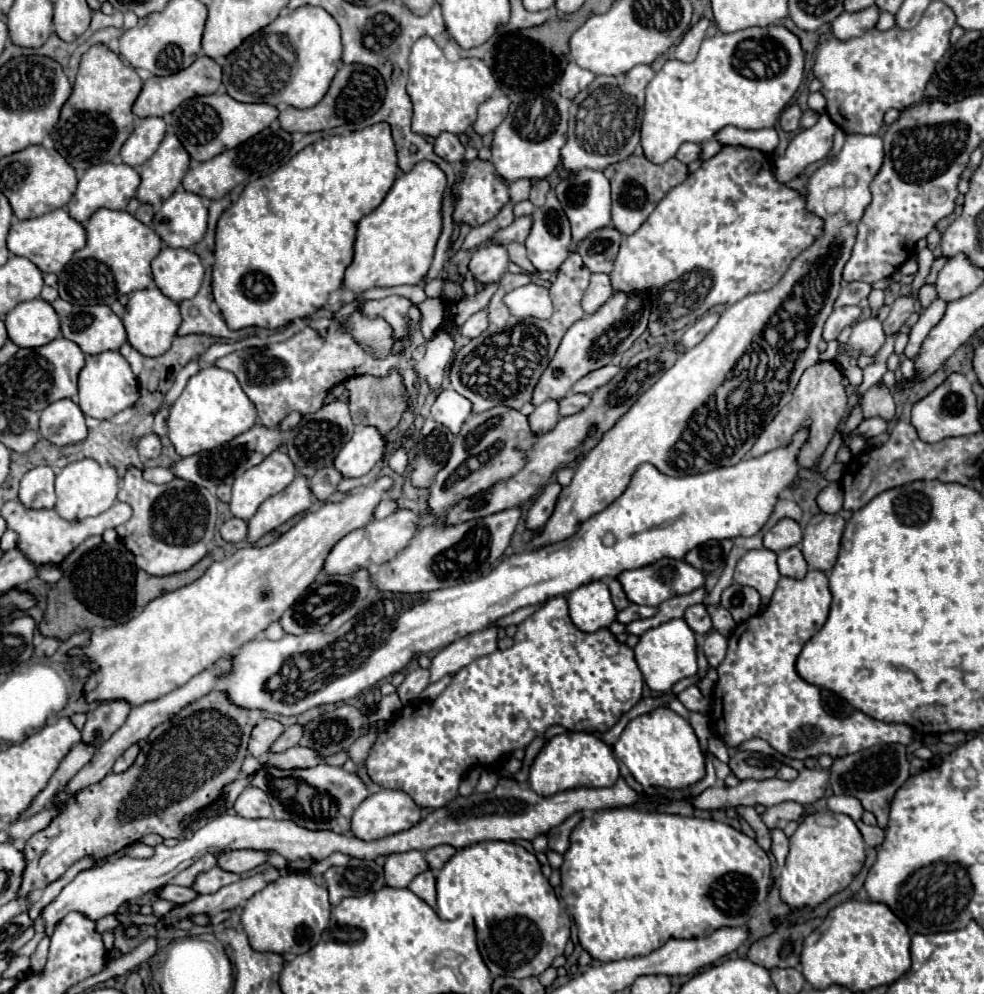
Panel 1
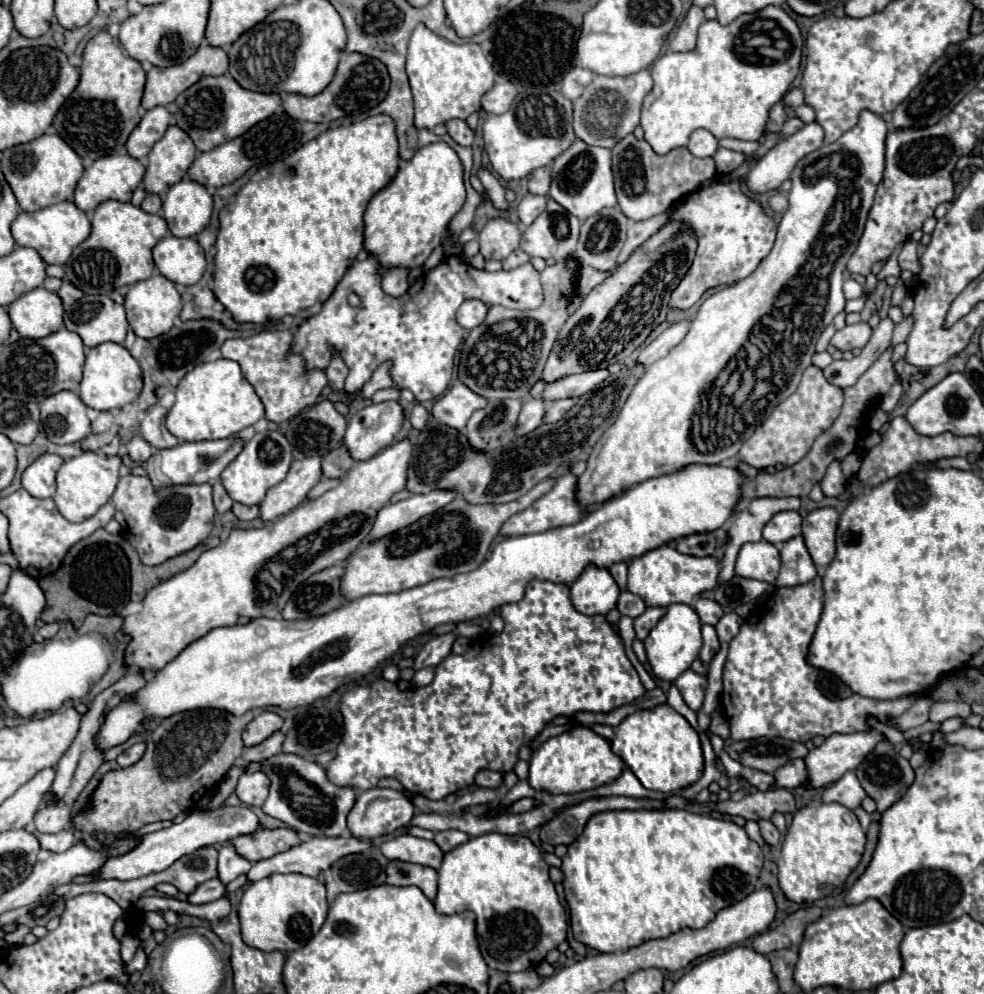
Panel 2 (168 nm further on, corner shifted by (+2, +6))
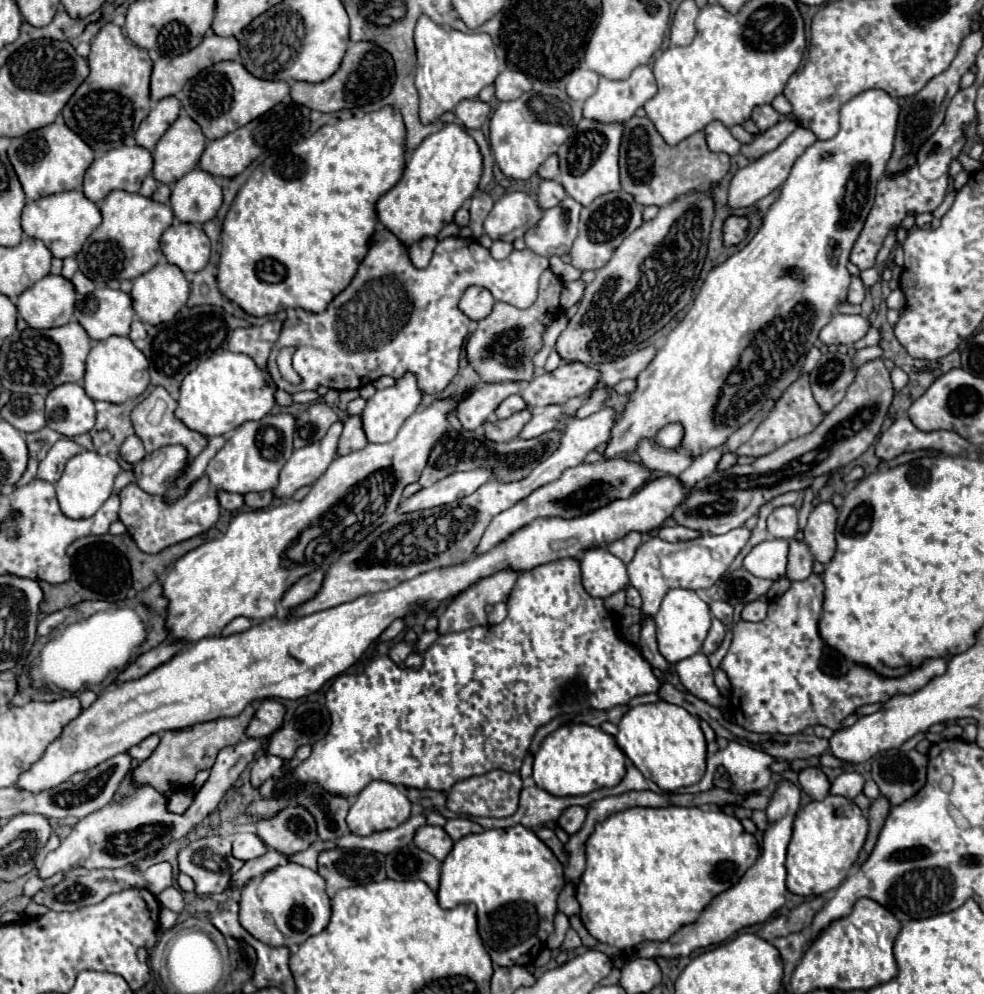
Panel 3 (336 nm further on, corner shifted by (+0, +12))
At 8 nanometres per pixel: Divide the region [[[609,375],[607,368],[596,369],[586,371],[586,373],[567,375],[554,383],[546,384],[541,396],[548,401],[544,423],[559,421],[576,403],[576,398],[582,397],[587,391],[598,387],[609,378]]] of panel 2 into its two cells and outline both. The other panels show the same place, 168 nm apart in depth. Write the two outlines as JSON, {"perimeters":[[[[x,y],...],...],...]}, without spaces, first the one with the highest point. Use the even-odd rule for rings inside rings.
{"perimeters":[[[[607,368],[586,371],[586,373],[578,373],[576,375],[567,375],[567,377],[562,377],[554,383],[546,384],[541,398],[546,401],[552,401],[582,397],[587,391],[598,387],[605,379],[609,378],[609,375]]],[[[563,398],[548,401],[544,423],[559,421],[559,419],[566,415],[567,411],[573,407],[574,403],[576,403],[576,398]]]]}

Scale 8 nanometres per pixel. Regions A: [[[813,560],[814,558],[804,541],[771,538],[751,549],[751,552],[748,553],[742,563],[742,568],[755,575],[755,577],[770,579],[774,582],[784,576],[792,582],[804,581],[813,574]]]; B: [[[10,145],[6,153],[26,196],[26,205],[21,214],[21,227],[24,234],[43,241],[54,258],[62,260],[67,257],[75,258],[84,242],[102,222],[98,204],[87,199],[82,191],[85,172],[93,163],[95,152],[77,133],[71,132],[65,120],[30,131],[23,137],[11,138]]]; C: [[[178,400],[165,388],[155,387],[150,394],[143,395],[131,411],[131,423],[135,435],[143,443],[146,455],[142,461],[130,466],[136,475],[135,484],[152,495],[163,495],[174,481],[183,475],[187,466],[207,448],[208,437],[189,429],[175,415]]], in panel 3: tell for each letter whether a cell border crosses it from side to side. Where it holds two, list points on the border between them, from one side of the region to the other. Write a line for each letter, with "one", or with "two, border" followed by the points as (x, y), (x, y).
A: two, border (790, 540), (787, 545), (786, 575)
B: two, border (81, 190), (79, 188), (72, 188), (26, 200)
C: two, border (146, 454), (168, 444), (180, 444), (186, 451), (186, 462), (188, 464)

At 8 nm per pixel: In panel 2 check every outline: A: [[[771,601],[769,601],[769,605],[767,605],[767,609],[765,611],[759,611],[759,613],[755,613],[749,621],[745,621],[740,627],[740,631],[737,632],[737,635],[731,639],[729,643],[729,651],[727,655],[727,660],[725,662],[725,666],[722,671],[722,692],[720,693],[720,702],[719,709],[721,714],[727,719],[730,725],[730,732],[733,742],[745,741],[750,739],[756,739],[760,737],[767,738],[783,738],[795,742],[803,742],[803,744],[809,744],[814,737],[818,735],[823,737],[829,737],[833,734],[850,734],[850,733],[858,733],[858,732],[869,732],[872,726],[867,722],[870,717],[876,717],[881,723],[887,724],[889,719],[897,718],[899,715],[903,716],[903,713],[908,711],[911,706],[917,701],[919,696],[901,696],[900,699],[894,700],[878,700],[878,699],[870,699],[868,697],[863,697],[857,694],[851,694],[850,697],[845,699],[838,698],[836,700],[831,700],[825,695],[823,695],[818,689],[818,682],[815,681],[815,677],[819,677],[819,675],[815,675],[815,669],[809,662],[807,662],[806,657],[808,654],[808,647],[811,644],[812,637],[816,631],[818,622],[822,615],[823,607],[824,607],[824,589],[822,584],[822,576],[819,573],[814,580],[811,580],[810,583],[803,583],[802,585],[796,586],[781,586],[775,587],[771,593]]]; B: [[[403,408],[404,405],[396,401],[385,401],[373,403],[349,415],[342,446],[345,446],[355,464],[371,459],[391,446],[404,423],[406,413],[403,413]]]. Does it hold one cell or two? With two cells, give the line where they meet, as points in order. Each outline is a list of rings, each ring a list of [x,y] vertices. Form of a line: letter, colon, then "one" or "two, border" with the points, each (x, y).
A: one
B: one

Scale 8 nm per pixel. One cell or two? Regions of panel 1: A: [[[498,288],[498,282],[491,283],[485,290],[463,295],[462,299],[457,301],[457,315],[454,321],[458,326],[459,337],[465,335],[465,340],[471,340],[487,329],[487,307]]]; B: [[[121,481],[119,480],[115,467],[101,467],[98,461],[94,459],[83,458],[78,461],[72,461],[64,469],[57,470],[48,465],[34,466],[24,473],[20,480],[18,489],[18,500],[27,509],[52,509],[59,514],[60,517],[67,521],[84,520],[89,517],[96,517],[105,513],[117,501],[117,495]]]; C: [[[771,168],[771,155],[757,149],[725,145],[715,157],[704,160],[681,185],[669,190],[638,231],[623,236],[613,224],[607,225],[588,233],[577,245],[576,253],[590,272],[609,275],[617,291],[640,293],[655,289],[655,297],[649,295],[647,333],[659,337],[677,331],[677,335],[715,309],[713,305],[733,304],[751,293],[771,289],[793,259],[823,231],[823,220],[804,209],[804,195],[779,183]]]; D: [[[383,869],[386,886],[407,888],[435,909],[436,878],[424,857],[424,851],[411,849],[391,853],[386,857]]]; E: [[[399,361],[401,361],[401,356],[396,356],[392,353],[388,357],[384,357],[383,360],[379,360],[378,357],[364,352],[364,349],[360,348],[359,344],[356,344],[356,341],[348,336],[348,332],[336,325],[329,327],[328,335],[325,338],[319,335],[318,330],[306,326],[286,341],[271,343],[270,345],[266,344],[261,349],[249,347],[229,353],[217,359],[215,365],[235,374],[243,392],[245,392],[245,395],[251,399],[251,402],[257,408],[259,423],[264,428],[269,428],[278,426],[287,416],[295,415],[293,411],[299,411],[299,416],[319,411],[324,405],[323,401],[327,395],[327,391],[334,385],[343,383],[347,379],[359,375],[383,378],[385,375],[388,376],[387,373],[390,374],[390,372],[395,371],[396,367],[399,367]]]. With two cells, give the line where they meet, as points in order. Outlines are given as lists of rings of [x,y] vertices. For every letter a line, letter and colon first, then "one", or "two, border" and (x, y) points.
A: two, border (486, 309), (474, 312), (458, 328)
B: two, border (57, 470), (53, 482), (56, 497), (54, 508)
C: two, border (624, 236), (616, 256), (609, 275)
D: two, border (430, 870), (424, 870), (417, 874), (408, 883), (407, 887)
E: one

